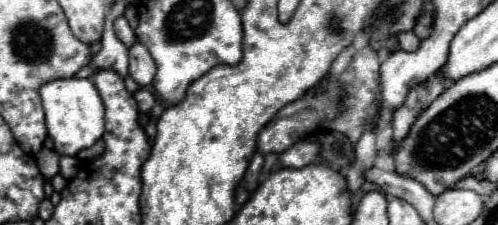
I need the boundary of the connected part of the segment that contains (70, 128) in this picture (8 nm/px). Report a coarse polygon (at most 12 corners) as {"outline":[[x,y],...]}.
{"outline":[[90,78],[40,88],[48,136],[76,156],[104,134]]}

